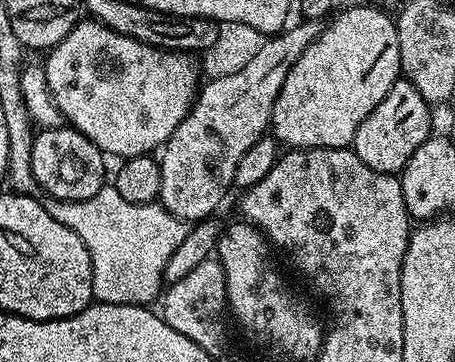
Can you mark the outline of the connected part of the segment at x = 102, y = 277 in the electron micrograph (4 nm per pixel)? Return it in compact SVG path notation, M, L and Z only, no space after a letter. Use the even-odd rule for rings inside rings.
M106 186L94 194L94 198L85 200L54 200L43 201L44 209L50 218L58 218L62 226L70 226L82 242L86 242L86 250L90 250L92 263L92 294L102 304L142 304L151 305L161 295L166 281L164 271L170 256L178 249L186 238L189 225L180 220L163 207L160 202L154 204L135 204L126 202L122 194L114 186Z

